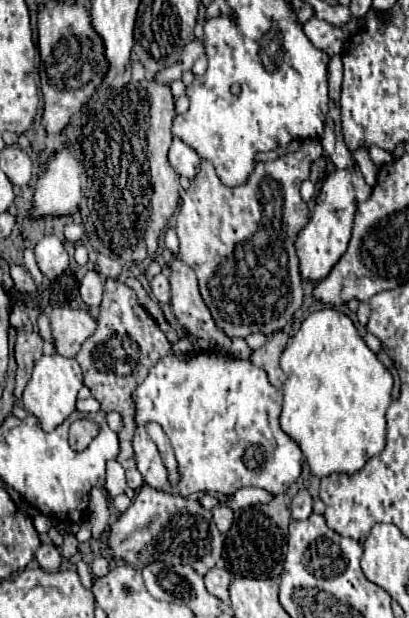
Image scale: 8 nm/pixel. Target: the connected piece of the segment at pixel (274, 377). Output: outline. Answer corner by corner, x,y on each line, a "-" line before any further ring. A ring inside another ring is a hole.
276,332
268,338
268,342
260,350
254,350
254,354
250,358
256,366
266,370
270,384
278,390
284,386
284,374
282,374
278,362
280,362
280,356
282,356
286,344
288,344
288,334
286,332

